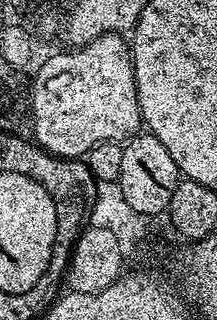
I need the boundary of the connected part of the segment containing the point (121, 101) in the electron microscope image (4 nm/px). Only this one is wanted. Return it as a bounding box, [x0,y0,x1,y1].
[32,33,143,159]

